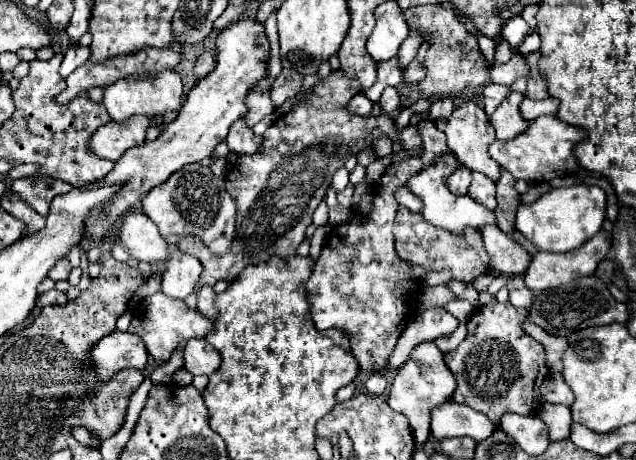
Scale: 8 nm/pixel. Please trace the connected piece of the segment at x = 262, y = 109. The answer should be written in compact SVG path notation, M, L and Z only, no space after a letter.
M264 78L264 80L258 84L258 90L262 90L262 92L256 92L256 94L252 92L252 94L248 94L248 98L246 98L248 114L244 116L248 126L254 126L254 124L260 122L264 116L268 116L268 114L274 112L274 104L272 104L272 100L270 100L272 84L274 84L274 78Z

